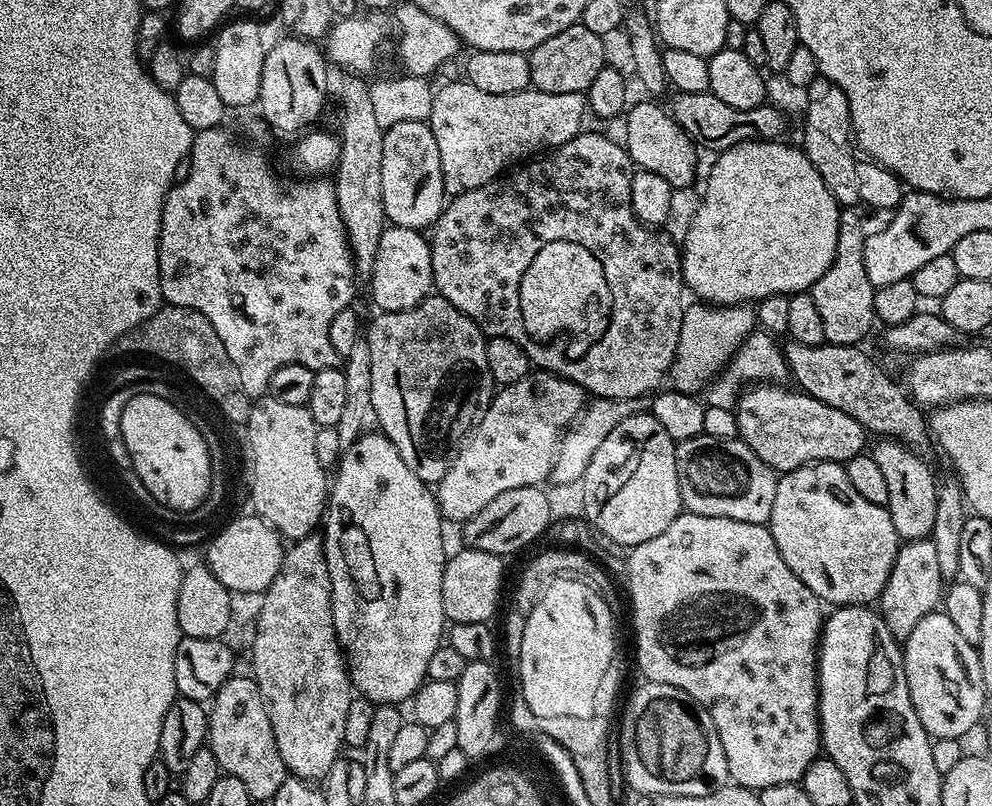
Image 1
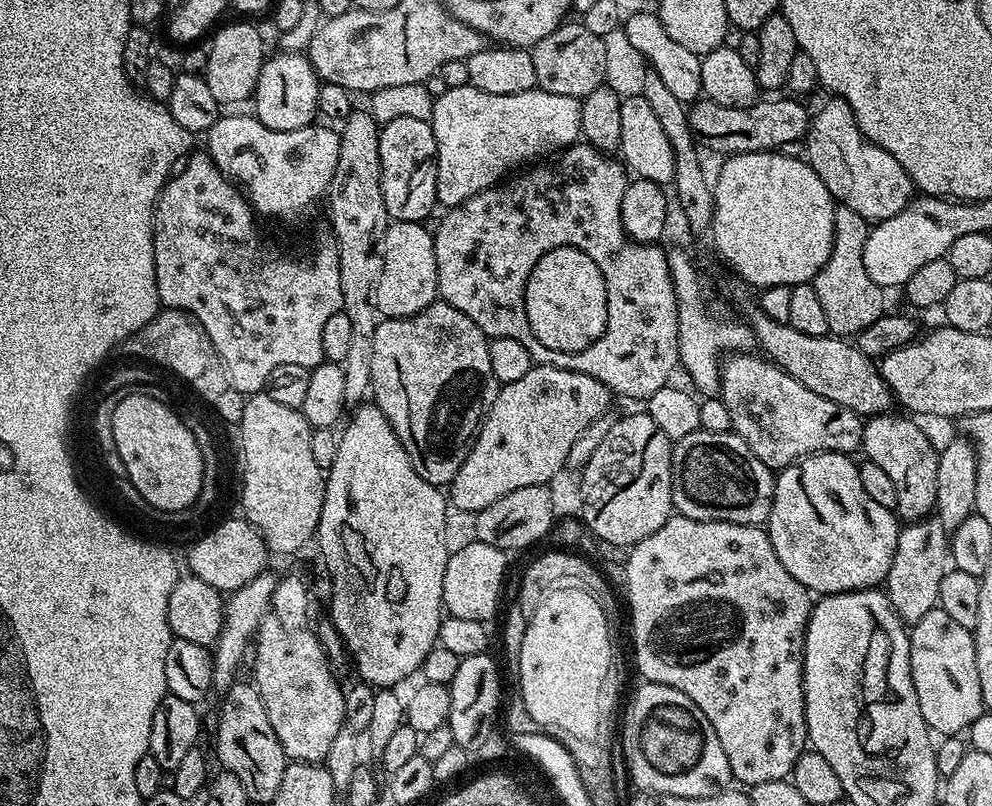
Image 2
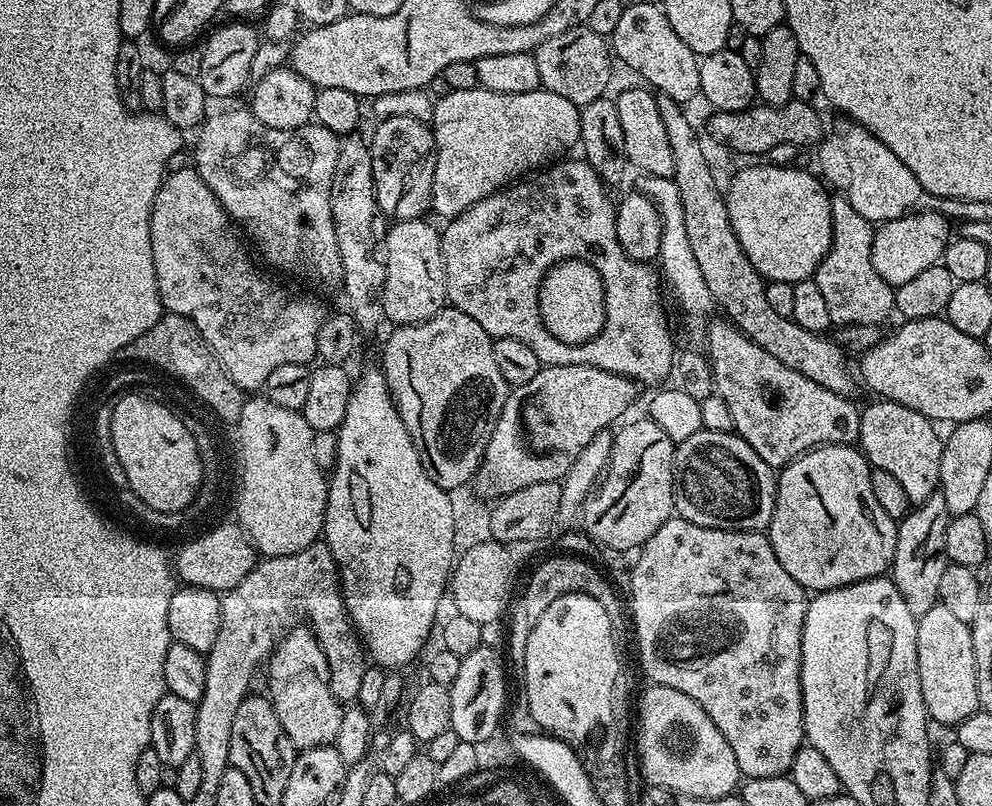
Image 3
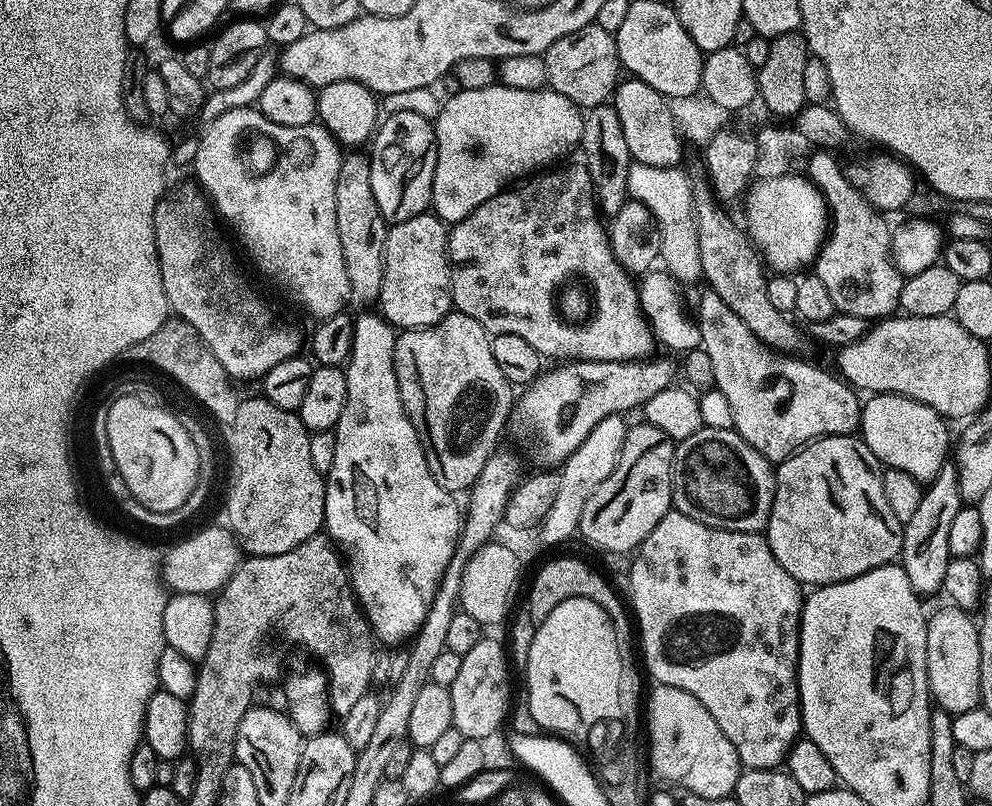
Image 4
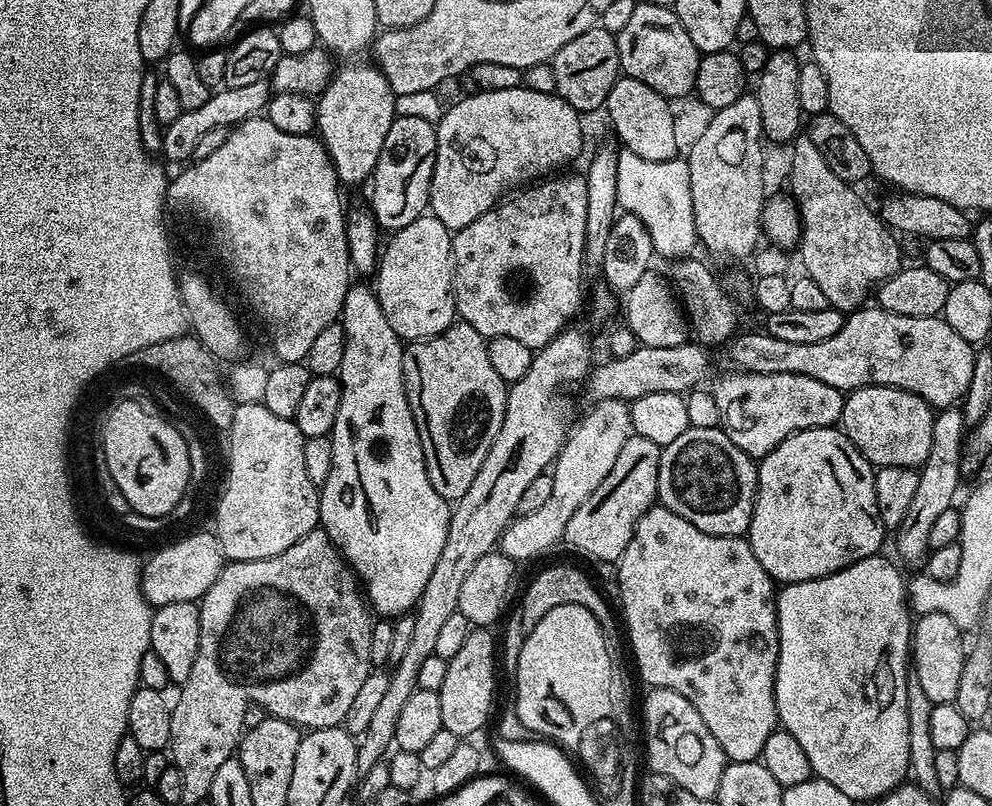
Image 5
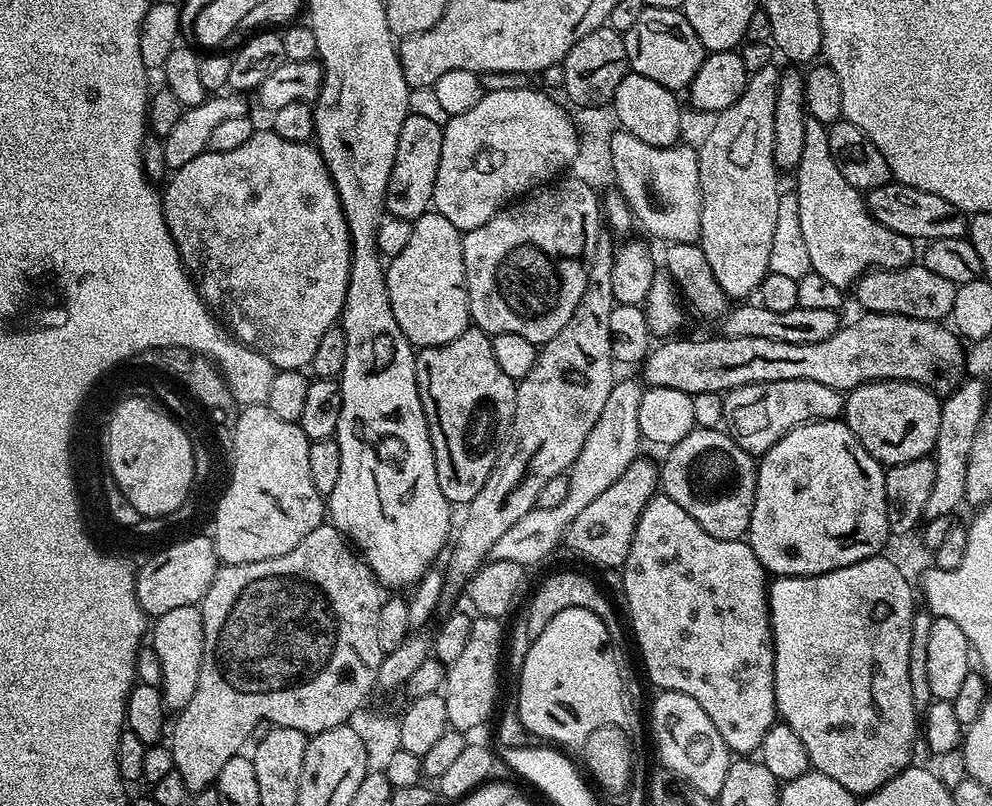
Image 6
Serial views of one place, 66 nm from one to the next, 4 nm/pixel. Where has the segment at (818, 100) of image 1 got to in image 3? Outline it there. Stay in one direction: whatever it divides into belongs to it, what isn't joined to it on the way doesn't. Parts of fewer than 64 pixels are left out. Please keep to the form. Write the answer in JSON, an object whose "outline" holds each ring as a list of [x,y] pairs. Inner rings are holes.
{"outline":[[[846,124],[846,127],[844,127],[842,130],[838,132],[834,132],[831,134],[831,132],[820,142],[820,144],[817,145],[816,151],[818,151],[818,164],[820,166],[820,170],[822,172],[821,177],[827,181],[827,183],[839,193],[842,193],[846,200],[848,200],[853,206],[854,210],[858,211],[858,214],[862,214],[864,218],[866,218],[868,221],[872,222],[873,224],[881,224],[886,221],[892,221],[896,220],[899,217],[902,217],[904,215],[907,215],[908,212],[910,212],[914,204],[918,198],[918,196],[923,192],[923,188],[920,185],[920,182],[917,179],[917,176],[913,174],[911,169],[907,167],[907,165],[902,162],[900,158],[888,146],[886,146],[884,143],[881,142],[881,140],[872,134],[870,134],[865,128],[861,128],[860,125],[857,124]]]}

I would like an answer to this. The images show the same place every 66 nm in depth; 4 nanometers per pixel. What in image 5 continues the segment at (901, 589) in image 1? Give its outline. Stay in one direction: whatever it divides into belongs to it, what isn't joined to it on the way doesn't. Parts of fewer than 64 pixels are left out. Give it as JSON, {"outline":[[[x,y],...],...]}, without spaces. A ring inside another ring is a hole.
{"outline":[[[953,406],[935,413],[932,421],[930,454],[919,469],[918,494],[914,496],[914,502],[910,504],[910,510],[898,529],[900,556],[908,564],[916,564],[920,559],[921,563],[929,555],[928,544],[933,543],[934,522],[938,522],[938,518],[953,507],[952,499],[955,498],[962,480],[961,457],[965,453],[965,435],[966,421],[959,407]]]}

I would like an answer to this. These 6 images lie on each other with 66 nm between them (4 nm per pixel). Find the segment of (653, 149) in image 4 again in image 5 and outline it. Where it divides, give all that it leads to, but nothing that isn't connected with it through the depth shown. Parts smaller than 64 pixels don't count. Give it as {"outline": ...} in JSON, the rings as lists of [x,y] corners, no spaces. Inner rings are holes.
{"outline":[[[621,75],[608,95],[606,113],[618,139],[624,143],[627,151],[650,158],[652,162],[677,159],[678,149],[674,140],[674,118],[671,117],[669,97],[658,94],[658,90],[650,90],[646,82],[638,82],[634,78]]]}

